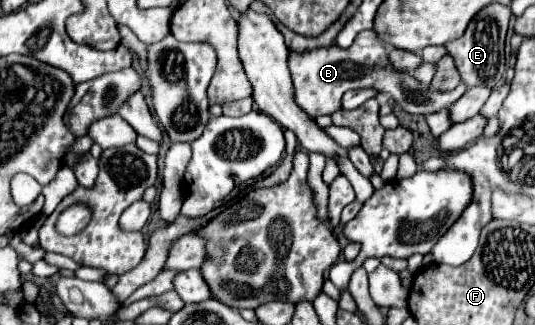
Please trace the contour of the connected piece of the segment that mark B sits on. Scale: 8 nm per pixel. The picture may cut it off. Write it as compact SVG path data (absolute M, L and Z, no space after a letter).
M373 29L361 31L349 49L331 45L303 53L289 51L287 63L293 79L293 99L311 117L331 115L341 109L341 95L349 89L375 89L379 93L387 93L403 111L411 115L429 115L447 109L467 91L463 83L459 83L451 91L437 91L431 87L423 87L411 73L397 71L389 63L385 43L377 39Z

